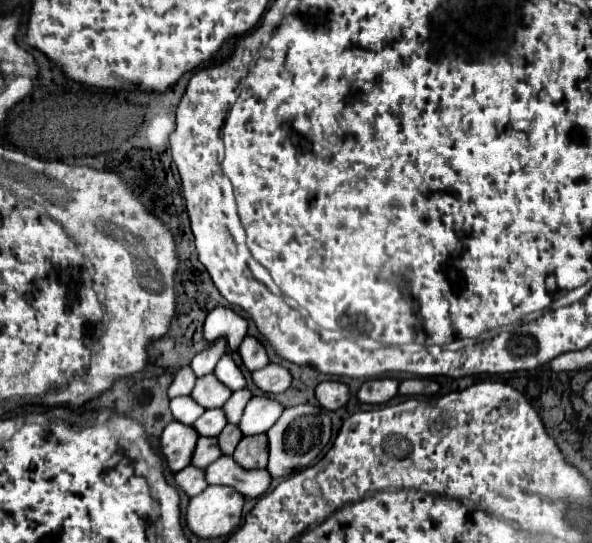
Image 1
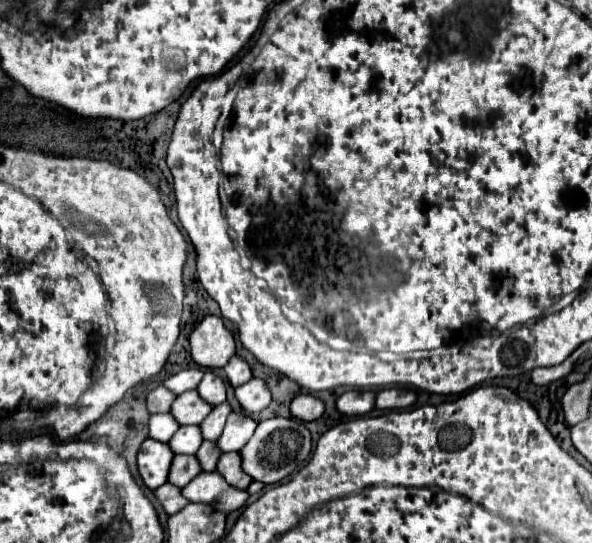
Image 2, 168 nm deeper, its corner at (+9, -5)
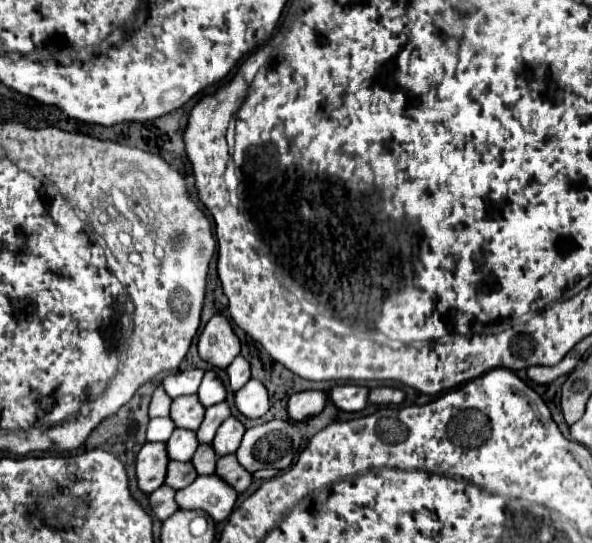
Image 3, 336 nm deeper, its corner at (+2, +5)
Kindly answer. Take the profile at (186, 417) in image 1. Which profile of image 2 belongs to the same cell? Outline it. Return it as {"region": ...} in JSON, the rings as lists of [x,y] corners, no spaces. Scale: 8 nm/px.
{"region":[[[157,413],[157,415],[151,415],[149,419],[149,439],[167,443],[177,429],[179,429],[179,423],[175,423],[171,413]]]}

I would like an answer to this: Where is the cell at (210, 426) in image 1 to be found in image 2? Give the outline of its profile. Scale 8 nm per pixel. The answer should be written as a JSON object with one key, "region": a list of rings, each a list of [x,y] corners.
{"region":[[[179,427],[179,431],[169,441],[169,447],[175,455],[195,455],[201,447],[203,439],[199,433],[199,427]]]}

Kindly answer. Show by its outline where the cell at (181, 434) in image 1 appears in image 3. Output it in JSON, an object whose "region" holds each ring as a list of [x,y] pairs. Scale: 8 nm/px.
{"region":[[[146,443],[138,457],[136,457],[136,477],[138,477],[138,487],[144,493],[156,491],[164,479],[166,479],[166,469],[168,469],[168,453],[164,443]]]}

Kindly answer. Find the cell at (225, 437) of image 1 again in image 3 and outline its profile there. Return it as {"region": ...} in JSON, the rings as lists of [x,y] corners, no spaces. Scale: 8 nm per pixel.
{"region":[[[200,445],[192,457],[198,475],[210,475],[216,469],[216,451],[212,445]]]}

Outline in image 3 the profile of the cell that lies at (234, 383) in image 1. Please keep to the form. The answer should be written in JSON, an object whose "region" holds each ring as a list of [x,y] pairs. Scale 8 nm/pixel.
{"region":[[[214,369],[204,373],[204,379],[202,379],[200,389],[198,389],[198,397],[200,397],[200,403],[204,407],[216,405],[216,403],[226,399],[226,387]]]}

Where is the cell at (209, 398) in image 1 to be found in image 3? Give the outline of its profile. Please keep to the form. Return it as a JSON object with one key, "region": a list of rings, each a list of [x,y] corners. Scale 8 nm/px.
{"region":[[[182,395],[172,401],[170,417],[176,427],[196,431],[204,419],[204,405],[200,403],[198,395]]]}

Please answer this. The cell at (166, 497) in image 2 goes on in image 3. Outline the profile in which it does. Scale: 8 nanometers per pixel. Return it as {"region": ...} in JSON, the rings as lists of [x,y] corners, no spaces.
{"region":[[[162,485],[158,487],[152,495],[150,495],[150,503],[152,503],[152,509],[154,513],[164,521],[168,519],[172,513],[178,511],[178,503],[176,503],[176,489],[168,487],[168,485]]]}

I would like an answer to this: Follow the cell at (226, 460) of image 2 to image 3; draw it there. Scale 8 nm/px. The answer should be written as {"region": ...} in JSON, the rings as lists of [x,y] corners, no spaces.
{"region":[[[222,455],[216,463],[216,473],[230,483],[238,493],[246,491],[252,483],[252,473],[248,473],[236,459],[236,455]]]}

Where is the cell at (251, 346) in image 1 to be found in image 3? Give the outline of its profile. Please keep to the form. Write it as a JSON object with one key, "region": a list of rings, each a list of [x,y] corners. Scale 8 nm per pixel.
{"region":[[[238,355],[238,357],[230,363],[230,367],[228,367],[226,371],[228,371],[228,381],[230,381],[230,389],[232,389],[232,391],[238,391],[238,389],[244,387],[244,385],[248,383],[248,379],[250,379],[250,363],[248,363],[242,355]]]}

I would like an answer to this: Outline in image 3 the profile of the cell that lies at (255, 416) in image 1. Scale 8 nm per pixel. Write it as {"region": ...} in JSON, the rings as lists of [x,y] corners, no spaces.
{"region":[[[228,417],[222,425],[220,425],[220,429],[218,429],[218,433],[216,433],[216,437],[214,437],[214,441],[212,441],[212,447],[214,447],[214,451],[218,453],[218,455],[228,455],[228,453],[236,453],[236,449],[240,447],[240,441],[242,441],[242,437],[244,437],[244,425],[242,425],[242,421],[238,419],[238,417]]]}

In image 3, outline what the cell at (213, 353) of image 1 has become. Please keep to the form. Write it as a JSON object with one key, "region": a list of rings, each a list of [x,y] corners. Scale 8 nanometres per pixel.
{"region":[[[188,369],[188,371],[178,371],[178,373],[172,373],[168,375],[162,385],[166,389],[166,393],[176,399],[180,395],[190,395],[190,393],[196,393],[198,387],[200,387],[200,381],[202,381],[202,375],[204,371],[202,369]]]}

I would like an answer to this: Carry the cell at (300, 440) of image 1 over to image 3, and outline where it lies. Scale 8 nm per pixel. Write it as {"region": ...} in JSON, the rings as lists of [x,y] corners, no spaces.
{"region":[[[272,419],[262,425],[250,427],[242,439],[242,445],[236,451],[236,457],[242,467],[246,467],[250,473],[258,469],[288,469],[300,451],[302,445],[302,431],[294,421],[282,421],[282,419]]]}

